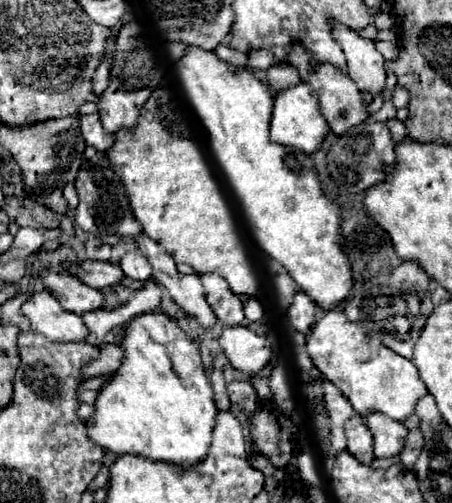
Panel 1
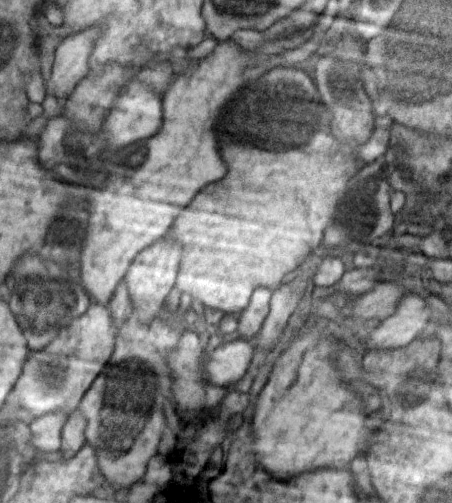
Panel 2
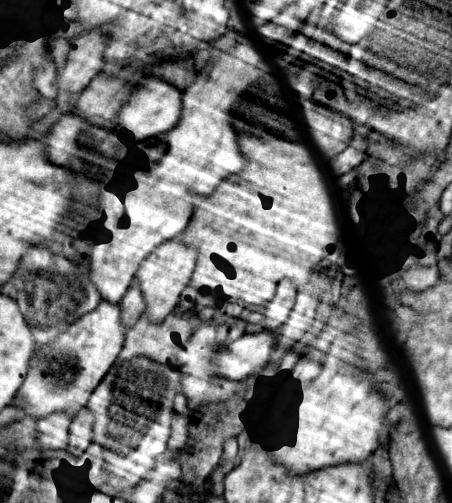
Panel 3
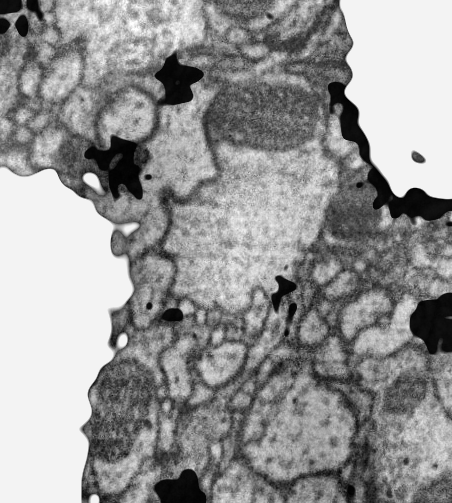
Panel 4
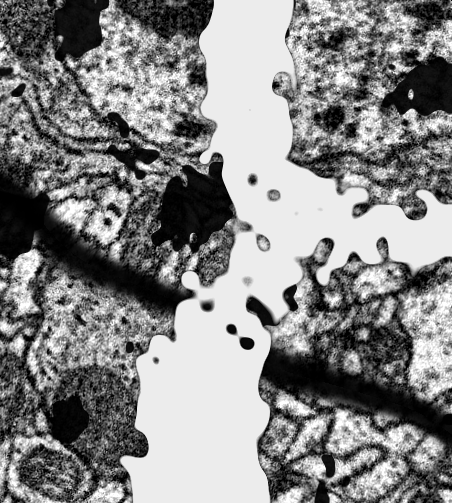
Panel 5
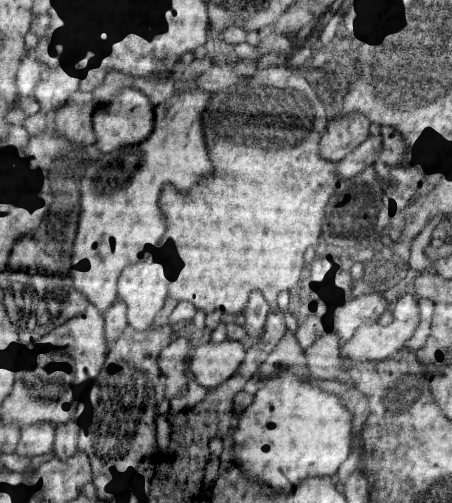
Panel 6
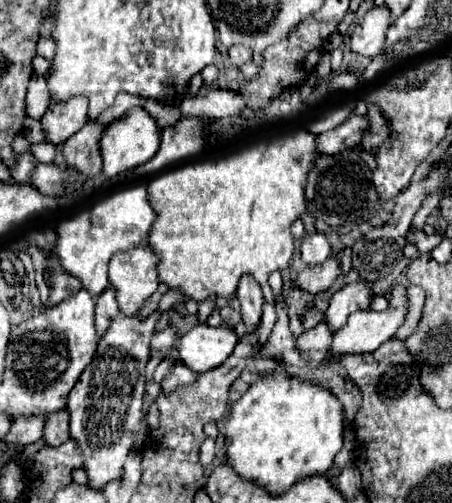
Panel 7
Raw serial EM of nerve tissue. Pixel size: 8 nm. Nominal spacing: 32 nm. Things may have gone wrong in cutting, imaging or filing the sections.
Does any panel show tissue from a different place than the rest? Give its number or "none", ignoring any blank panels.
5

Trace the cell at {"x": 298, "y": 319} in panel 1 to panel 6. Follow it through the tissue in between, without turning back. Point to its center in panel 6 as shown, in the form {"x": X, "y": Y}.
{"x": 116, "y": 319}

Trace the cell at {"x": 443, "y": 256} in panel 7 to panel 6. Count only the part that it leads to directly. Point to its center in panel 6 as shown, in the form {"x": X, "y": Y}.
{"x": 448, "y": 268}

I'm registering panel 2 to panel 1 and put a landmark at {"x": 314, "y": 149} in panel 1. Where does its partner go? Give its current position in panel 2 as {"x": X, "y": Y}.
{"x": 119, "y": 141}

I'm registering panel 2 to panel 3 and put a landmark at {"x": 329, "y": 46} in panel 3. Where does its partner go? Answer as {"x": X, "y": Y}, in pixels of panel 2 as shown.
{"x": 345, "y": 40}

